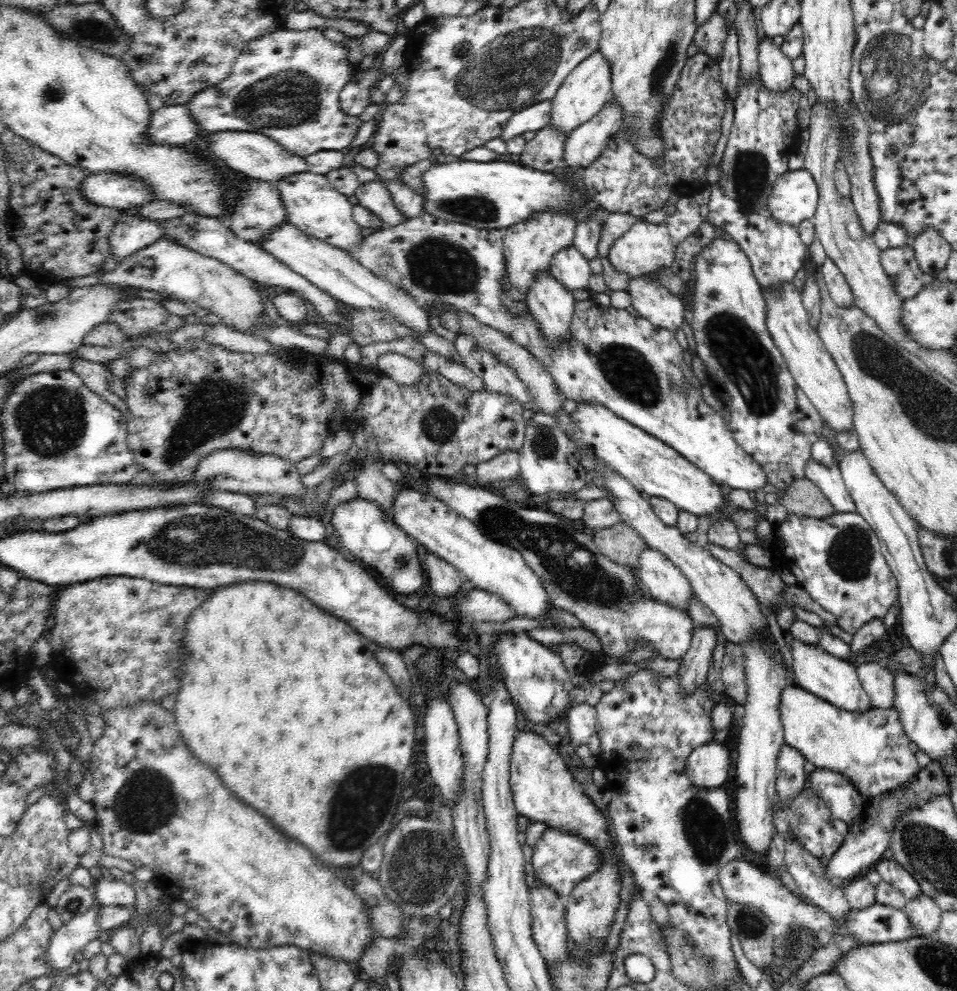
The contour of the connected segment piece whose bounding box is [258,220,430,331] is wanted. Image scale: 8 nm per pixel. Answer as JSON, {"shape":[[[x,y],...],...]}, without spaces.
{"shape":[[[287,220],[271,226],[261,236],[261,239],[258,245],[260,249],[289,266],[322,292],[328,293],[336,300],[342,300],[347,306],[378,307],[392,312],[396,319],[400,319],[404,325],[408,325],[416,331],[430,329],[427,323],[428,314],[416,306],[405,292],[374,276],[369,270],[360,266],[359,262],[348,257],[346,251],[335,248],[316,237],[304,234],[302,230]]]}

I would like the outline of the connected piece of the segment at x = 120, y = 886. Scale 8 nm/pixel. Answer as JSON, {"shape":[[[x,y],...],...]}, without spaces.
{"shape":[[[95,872],[95,882],[92,893],[96,898],[96,903],[100,906],[130,906],[134,905],[135,890],[133,886],[125,882],[121,875],[118,879],[108,879]]]}

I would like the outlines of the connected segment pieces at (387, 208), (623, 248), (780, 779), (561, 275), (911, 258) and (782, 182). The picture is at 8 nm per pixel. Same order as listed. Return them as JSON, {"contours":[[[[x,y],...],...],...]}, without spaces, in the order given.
{"contours":[[[[379,181],[360,184],[355,195],[358,198],[358,204],[378,216],[385,226],[394,227],[406,221],[404,213],[395,207],[390,193]]],[[[635,221],[633,226],[621,237],[614,241],[606,260],[612,270],[624,272],[630,277],[648,275],[656,270],[656,267],[671,266],[675,256],[676,247],[672,247],[669,230],[666,225],[655,225],[653,223],[640,223]]],[[[784,743],[776,761],[776,791],[780,795],[781,806],[789,801],[801,786],[806,784],[805,773],[808,765],[804,753],[800,753],[794,746]]],[[[574,244],[558,250],[553,255],[549,270],[570,292],[584,289],[591,273],[588,259]]],[[[911,244],[882,250],[880,260],[902,300],[914,296],[930,279],[920,270]]],[[[803,167],[778,178],[768,198],[768,207],[776,219],[798,226],[803,220],[813,218],[818,200],[818,183],[810,169]]]]}

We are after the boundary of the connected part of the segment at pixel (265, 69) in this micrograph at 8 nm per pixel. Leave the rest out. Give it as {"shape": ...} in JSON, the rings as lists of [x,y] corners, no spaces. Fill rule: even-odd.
{"shape":[[[285,24],[270,34],[252,40],[239,54],[226,78],[216,85],[204,87],[186,102],[188,117],[197,130],[209,133],[223,130],[257,132],[275,140],[284,150],[304,158],[326,150],[340,152],[356,140],[361,120],[348,116],[340,107],[339,94],[352,80],[352,65],[344,45],[331,42],[322,30],[291,30]]]}

